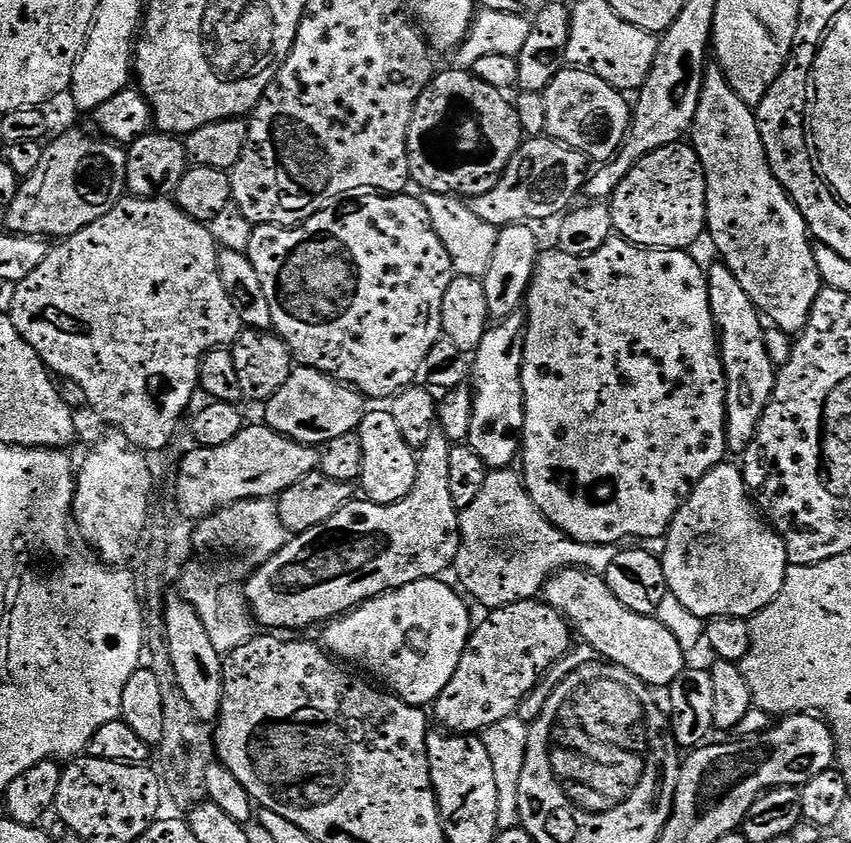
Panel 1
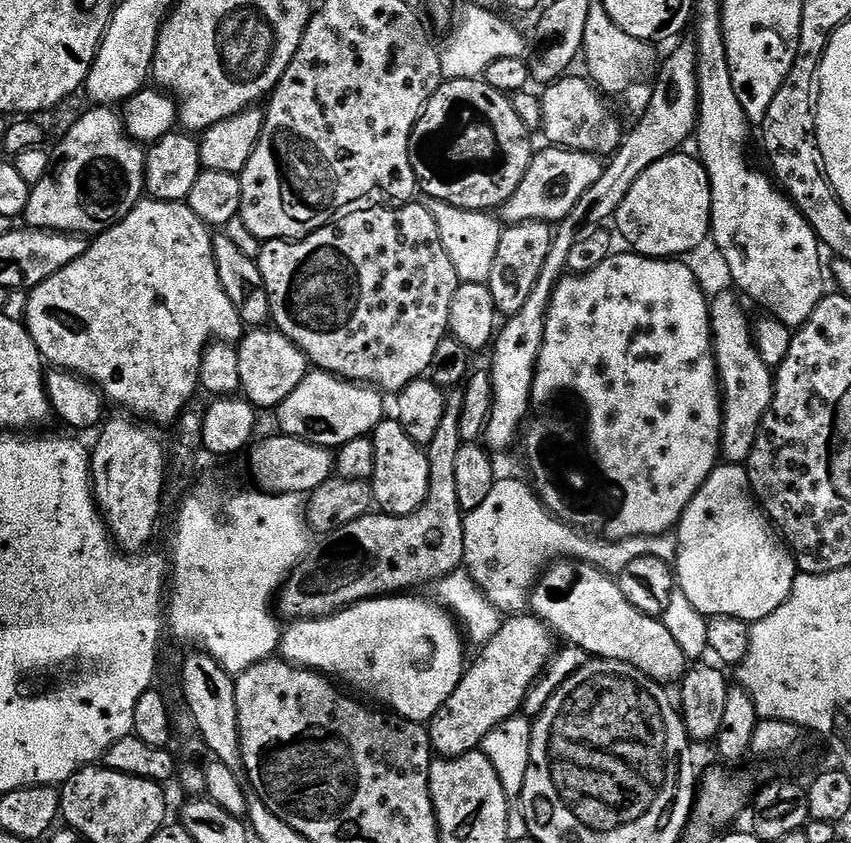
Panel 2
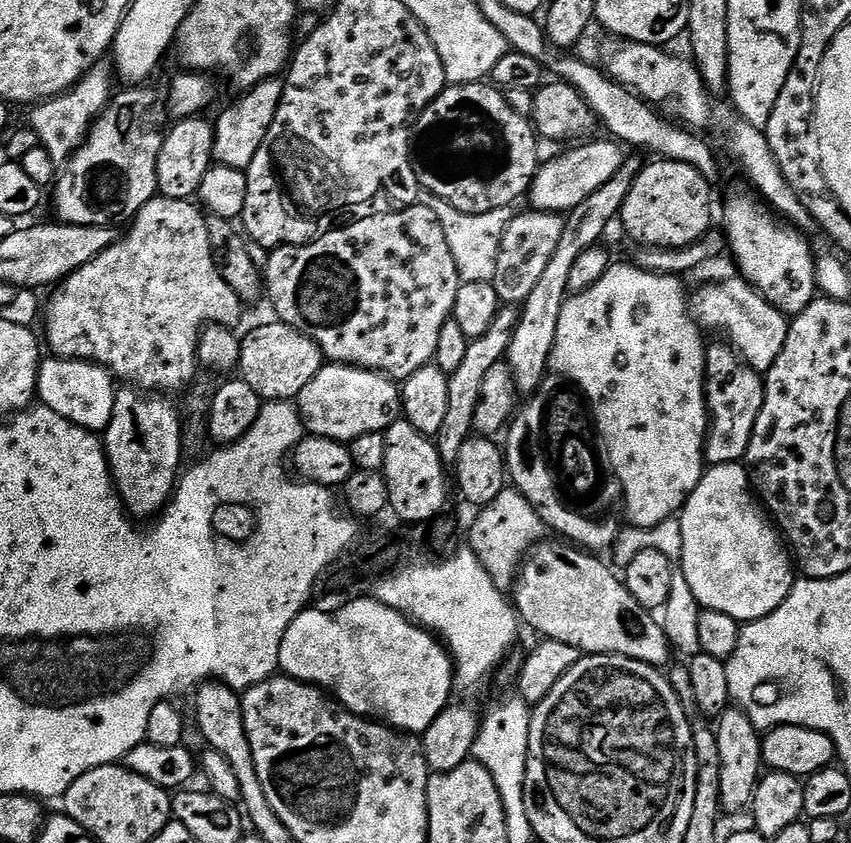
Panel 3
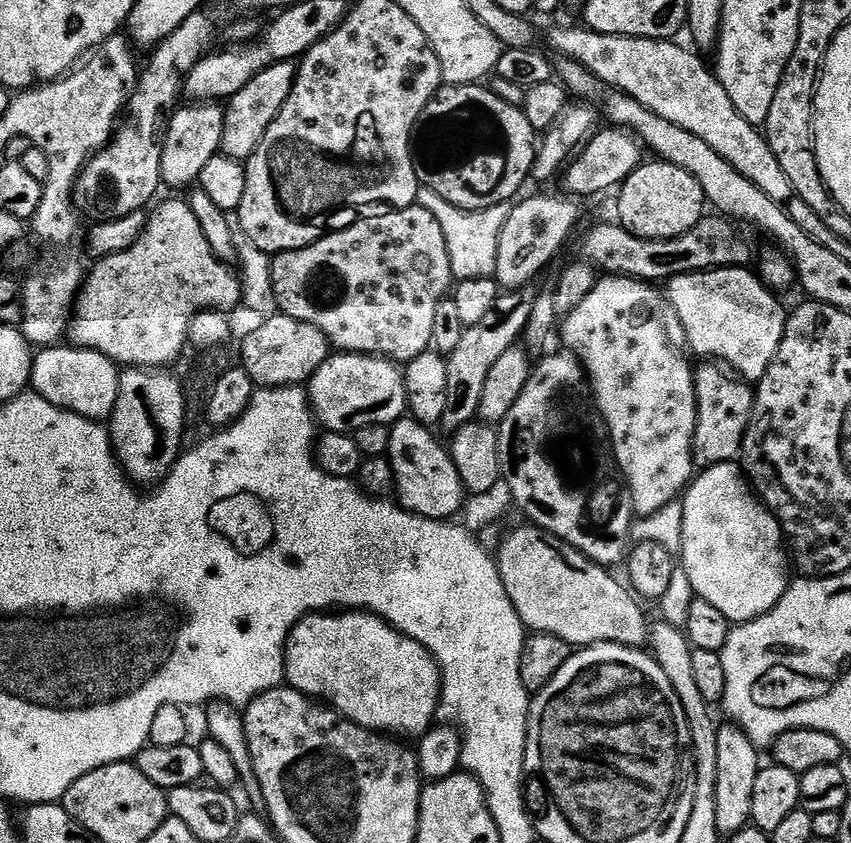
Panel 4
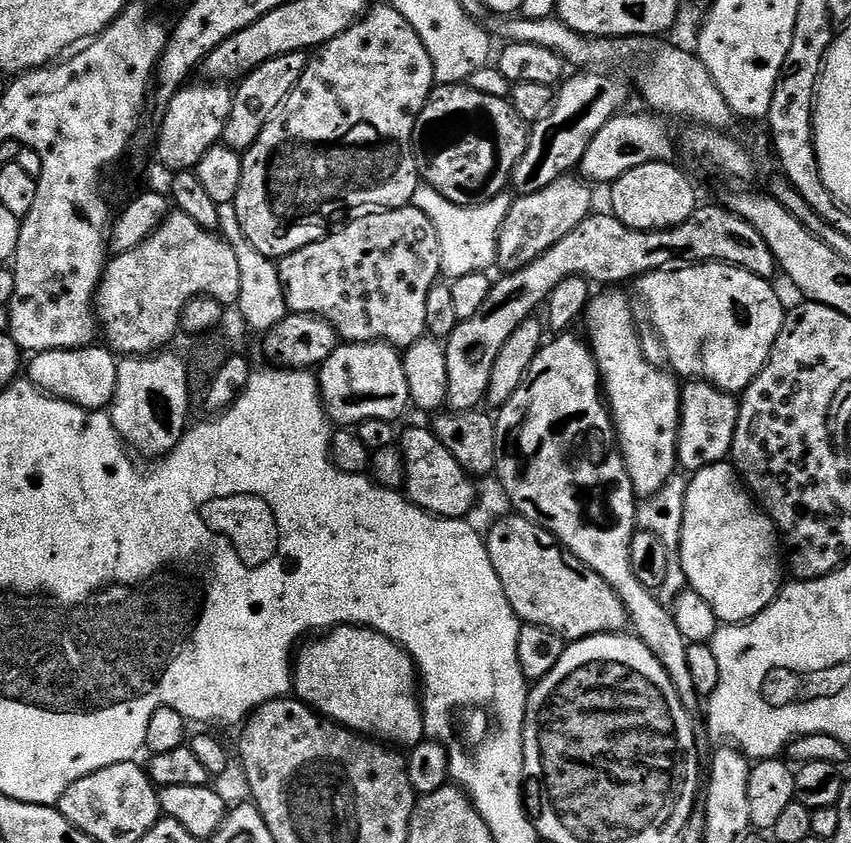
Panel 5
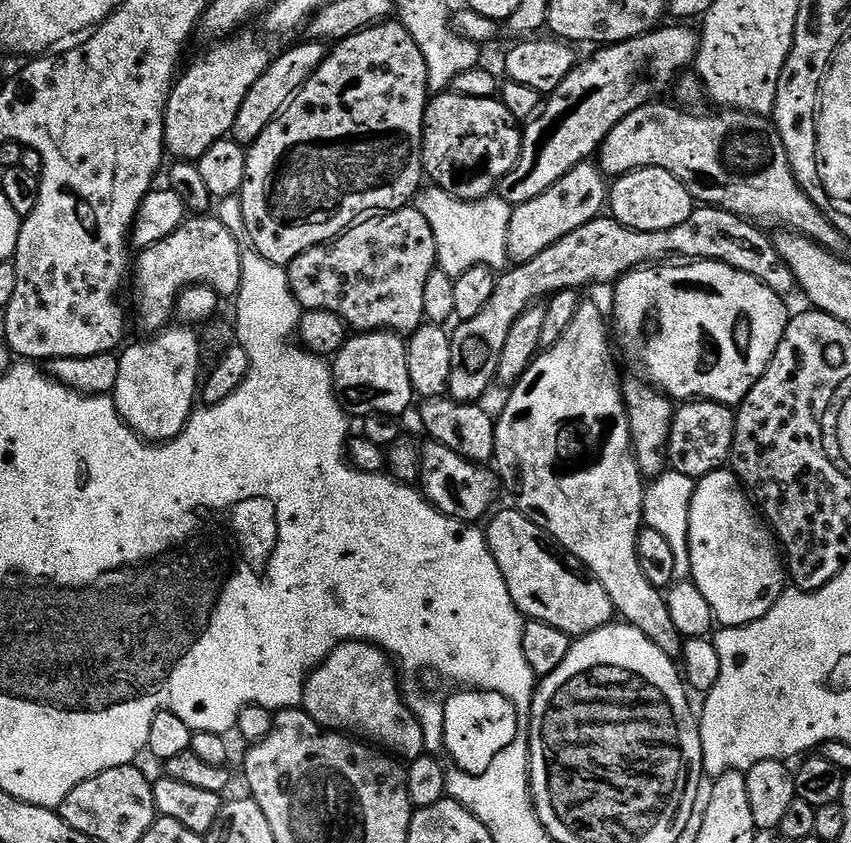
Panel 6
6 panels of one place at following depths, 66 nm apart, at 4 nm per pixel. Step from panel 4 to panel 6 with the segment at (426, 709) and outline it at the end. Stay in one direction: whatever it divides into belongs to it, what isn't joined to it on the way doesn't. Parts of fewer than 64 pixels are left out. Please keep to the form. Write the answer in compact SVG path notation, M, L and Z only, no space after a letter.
M347 640L345 644L339 644L324 659L324 663L320 667L312 669L308 677L308 685L304 688L302 707L320 723L321 729L355 734L408 762L425 755L426 729L420 723L419 716L408 707L408 701L402 691L402 680L398 675L397 665L388 652L372 643L362 640Z

